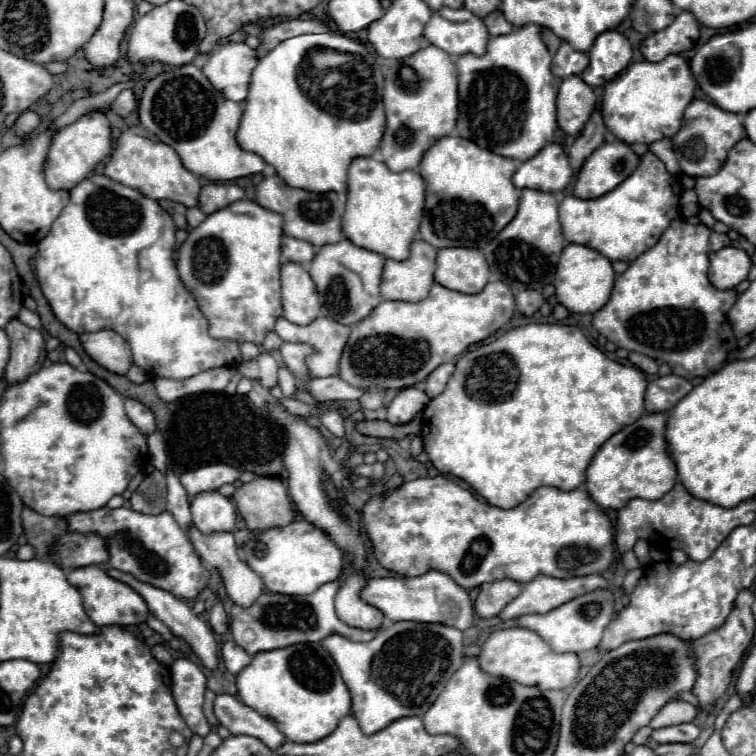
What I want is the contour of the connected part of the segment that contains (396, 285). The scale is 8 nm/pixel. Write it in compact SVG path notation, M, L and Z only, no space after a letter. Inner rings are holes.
M414 241L406 261L386 259L382 273L382 297L390 301L422 301L434 283L436 249L428 243Z

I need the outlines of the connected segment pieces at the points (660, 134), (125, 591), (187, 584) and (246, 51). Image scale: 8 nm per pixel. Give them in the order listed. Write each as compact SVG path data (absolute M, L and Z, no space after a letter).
M668 55L660 63L640 61L628 65L616 79L604 85L602 95L602 115L608 131L632 145L644 143L650 145L664 137L672 137L680 131L684 109L694 99L696 81L690 73L688 63L680 55Z
M88 565L88 567L80 567L80 569L72 569L68 571L68 581L80 591L82 599L84 599L84 609L88 613L88 617L98 625L136 625L136 623L144 623L148 617L148 605L146 601L126 583L110 577L106 573L106 569L102 569L100 565Z
M96 509L90 513L76 513L66 517L66 531L96 533L108 543L108 565L132 575L134 579L172 593L178 599L194 599L208 583L210 573L204 569L190 539L178 527L174 517L164 511L158 515L144 515L132 509Z
M224 43L216 47L206 65L204 75L220 93L226 91L226 99L244 101L248 95L250 75L258 65L258 55L246 43Z

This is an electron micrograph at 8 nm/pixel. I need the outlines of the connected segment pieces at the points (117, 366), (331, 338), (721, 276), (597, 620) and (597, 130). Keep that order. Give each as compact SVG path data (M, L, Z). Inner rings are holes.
M96 331L80 335L84 351L104 369L126 375L132 365L132 353L128 351L128 343L116 331Z
M280 317L274 331L280 335L282 341L310 345L312 353L306 357L310 375L328 377L336 375L336 363L340 359L340 351L344 349L344 339L348 339L350 327L344 327L326 317L300 327Z
M724 247L710 255L710 283L716 289L734 289L748 277L752 261L746 251L736 247Z
M600 589L600 591L590 591L588 595L576 597L544 615L522 615L516 619L516 627L524 627L538 633L554 653L584 653L594 649L600 643L602 631L614 617L614 613L616 609L614 609L612 591Z
M596 111L590 121L586 123L586 127L582 129L582 133L578 135L578 139L572 143L570 151L568 151L568 157L570 157L570 165L574 169L574 173L580 171L584 159L604 143L604 137L606 137L606 127L602 123L602 115Z

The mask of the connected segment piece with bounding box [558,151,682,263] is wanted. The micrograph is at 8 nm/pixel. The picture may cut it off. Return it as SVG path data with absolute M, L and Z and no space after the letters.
M648 151L648 153L642 155L642 161L636 167L636 171L628 179L624 179L624 183L620 183L620 187L612 189L608 195L602 195L600 199L588 199L588 201L576 199L574 195L568 195L560 203L558 215L560 215L560 225L562 225L564 239L568 243L586 245L586 247L602 253L610 261L630 263L636 257L640 257L644 251L654 247L658 243L660 235L672 223L672 219L674 219L674 197L676 197L676 217L680 215L680 193L682 193L682 185L678 183L678 179L674 179L666 171L666 165L654 153Z

